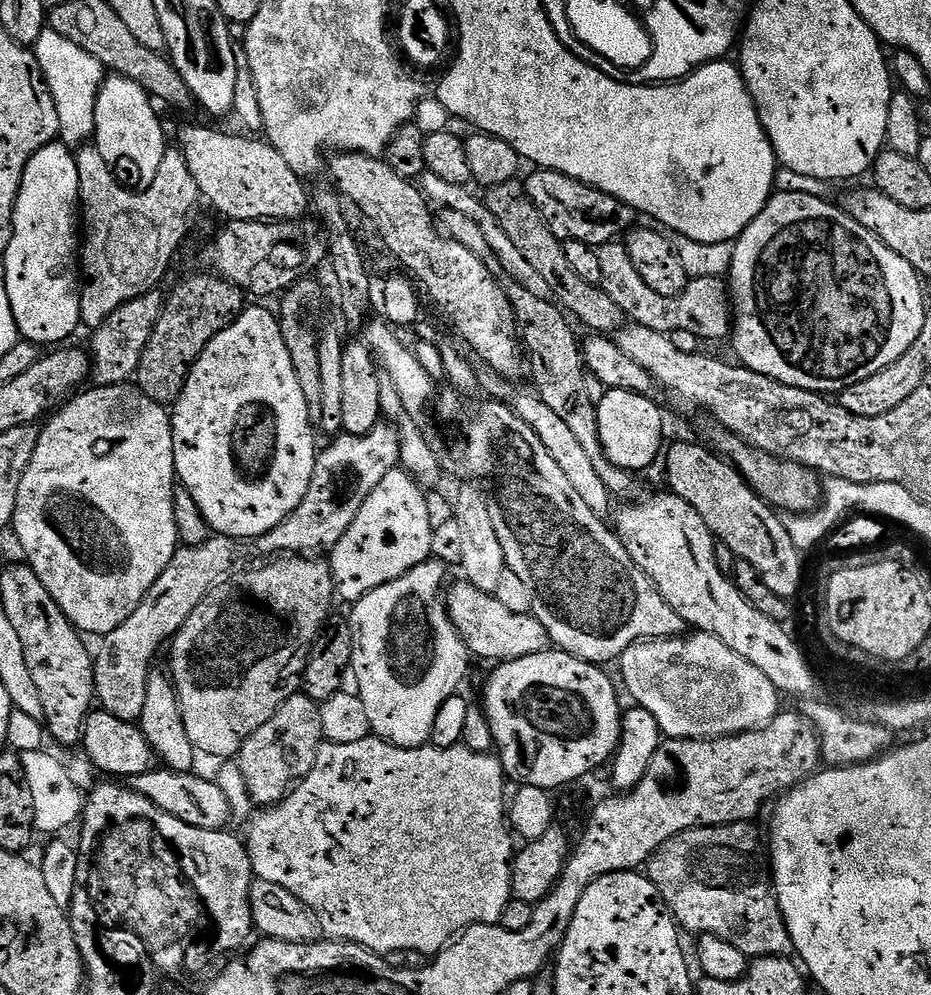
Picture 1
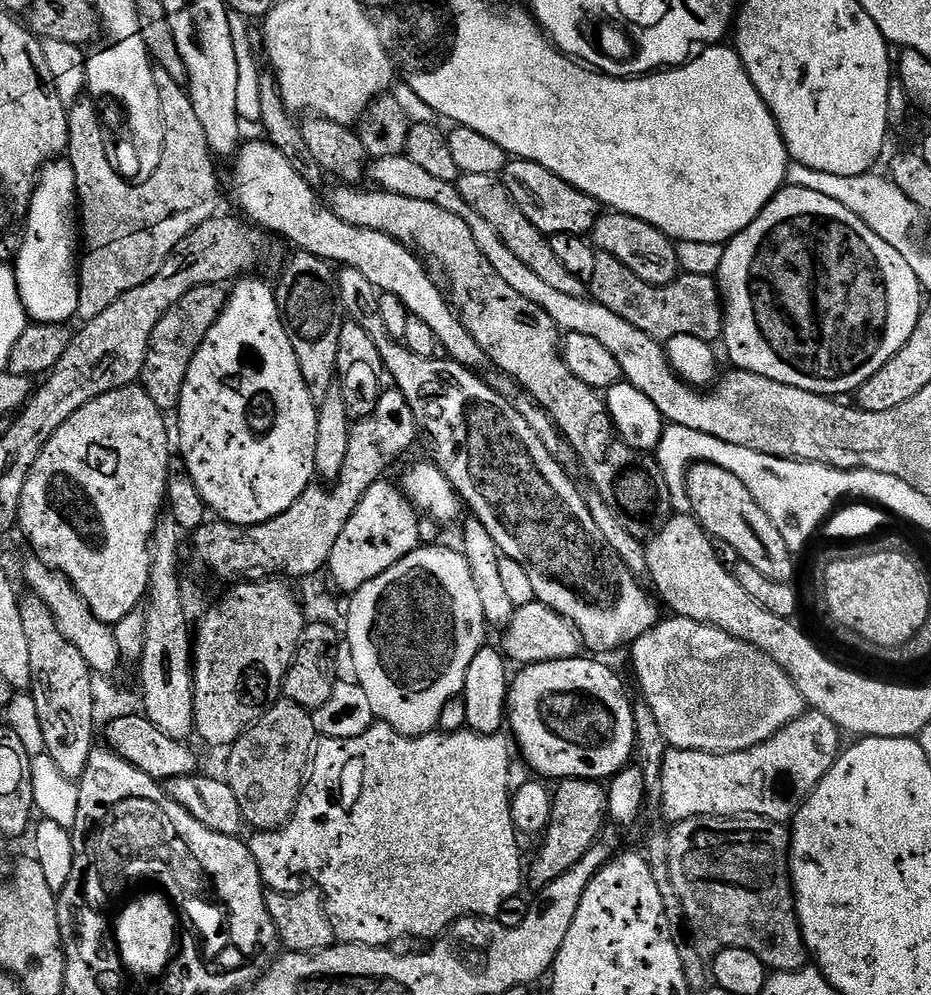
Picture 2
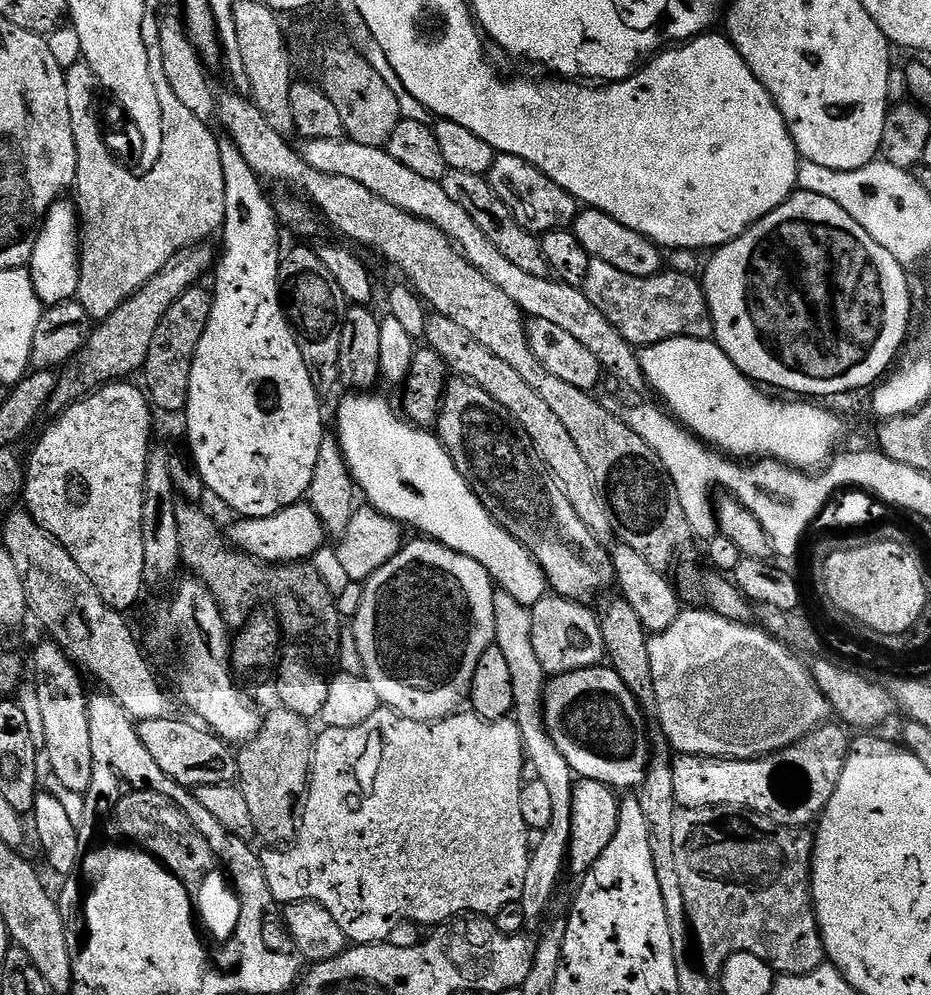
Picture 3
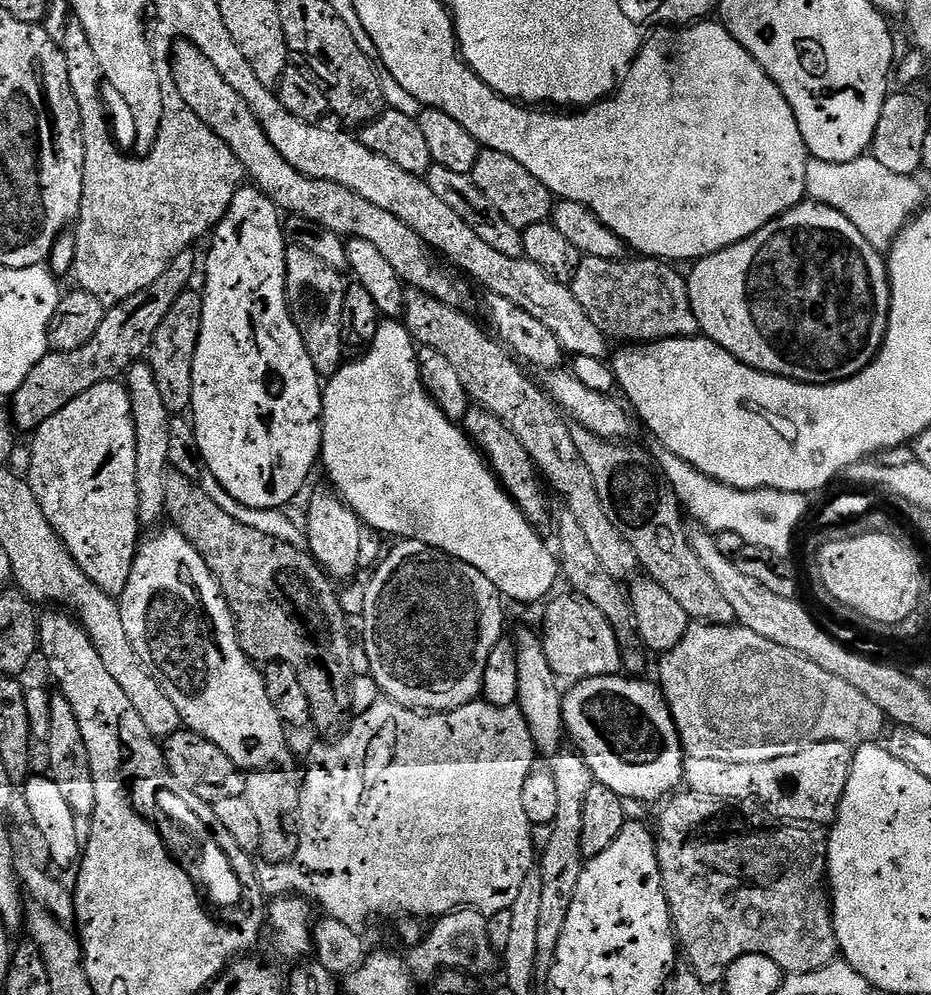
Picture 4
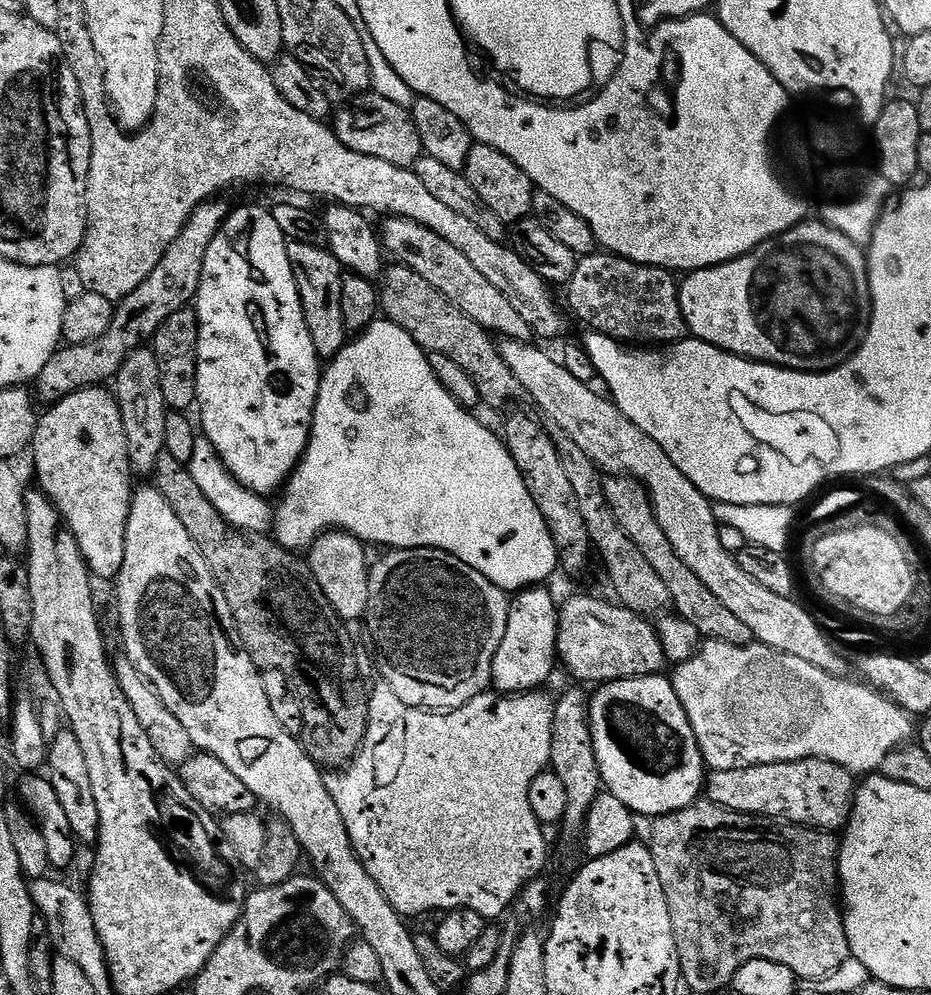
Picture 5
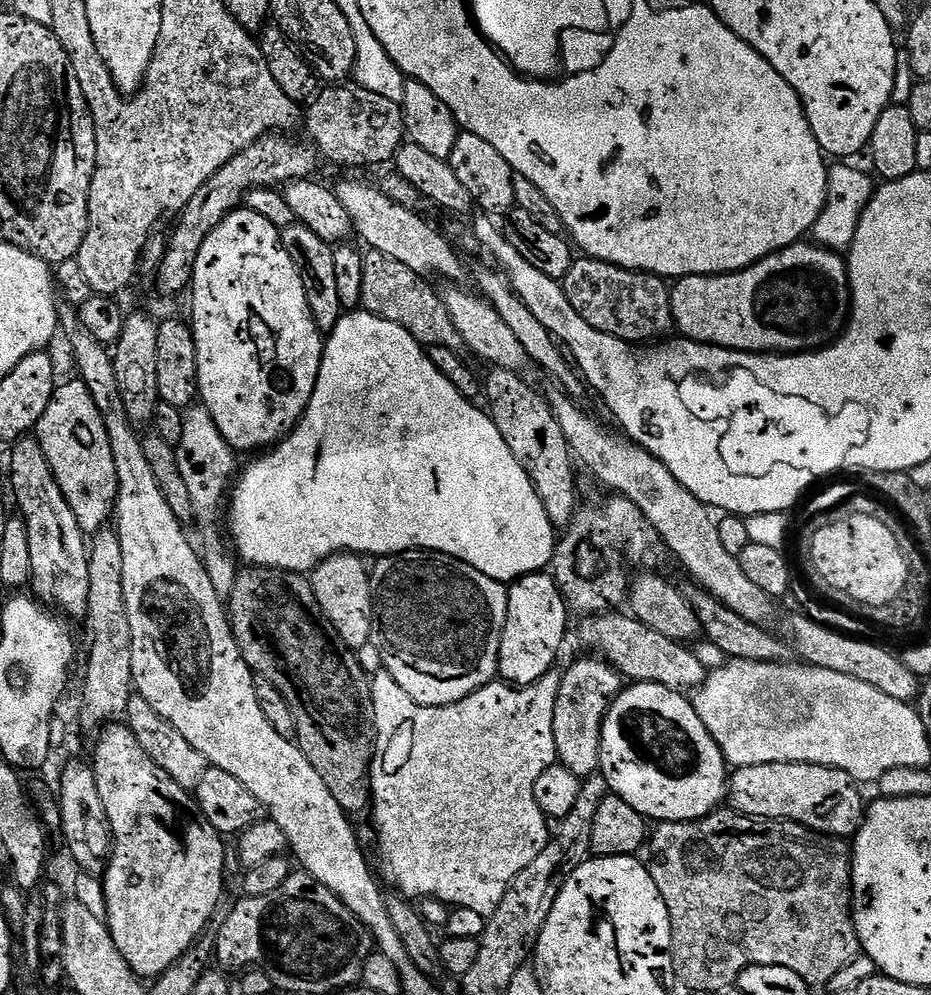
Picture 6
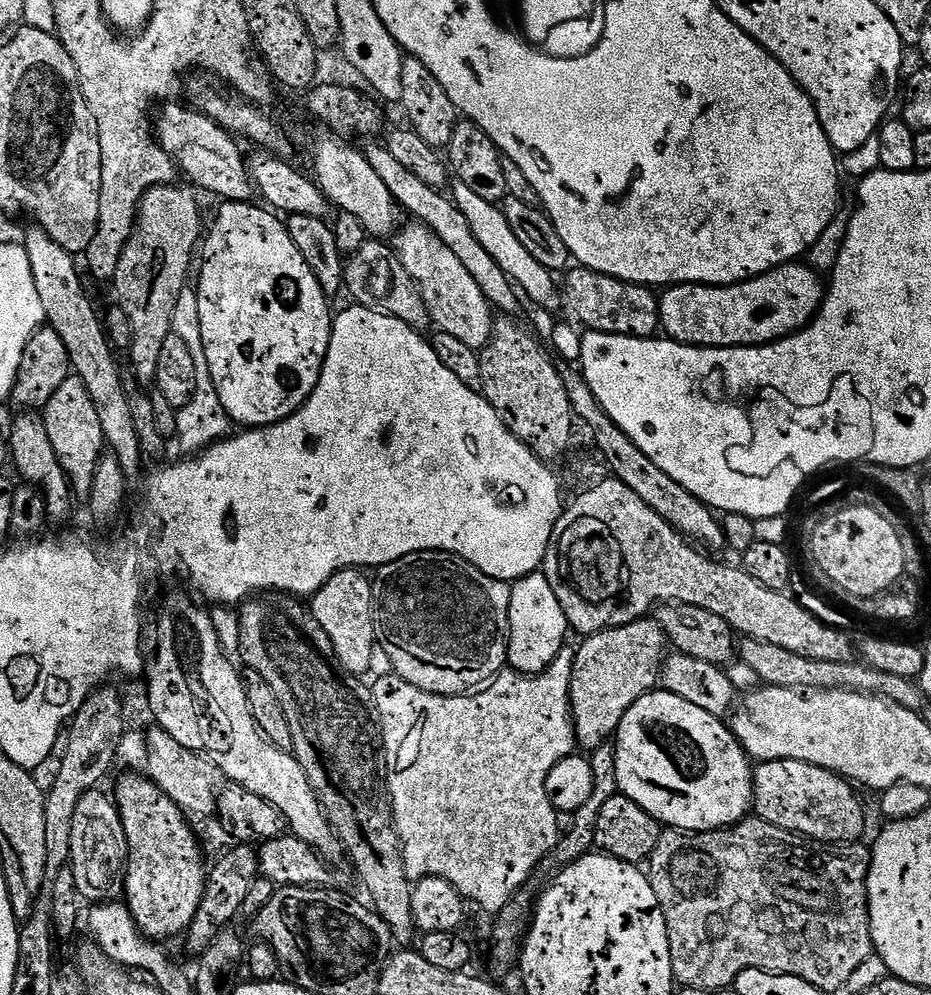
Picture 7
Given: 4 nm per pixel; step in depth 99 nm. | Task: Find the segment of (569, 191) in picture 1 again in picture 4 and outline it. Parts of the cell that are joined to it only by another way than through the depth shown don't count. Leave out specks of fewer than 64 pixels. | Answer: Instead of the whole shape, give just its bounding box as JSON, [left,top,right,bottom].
[470,148,554,230]

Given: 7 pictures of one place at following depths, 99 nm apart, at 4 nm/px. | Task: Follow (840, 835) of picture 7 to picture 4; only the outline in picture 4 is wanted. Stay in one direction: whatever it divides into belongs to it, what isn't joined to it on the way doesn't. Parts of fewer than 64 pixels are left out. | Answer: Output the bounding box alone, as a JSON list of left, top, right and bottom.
[683,740,853,826]

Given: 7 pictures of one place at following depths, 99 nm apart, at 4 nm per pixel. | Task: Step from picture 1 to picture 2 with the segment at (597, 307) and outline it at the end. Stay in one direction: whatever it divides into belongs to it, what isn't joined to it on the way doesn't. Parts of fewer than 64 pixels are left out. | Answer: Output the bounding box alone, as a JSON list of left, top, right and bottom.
[455,174,586,296]

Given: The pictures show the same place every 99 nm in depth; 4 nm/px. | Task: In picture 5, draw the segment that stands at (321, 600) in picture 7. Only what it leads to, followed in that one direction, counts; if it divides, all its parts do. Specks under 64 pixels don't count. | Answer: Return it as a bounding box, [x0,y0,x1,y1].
[306,530,370,622]

